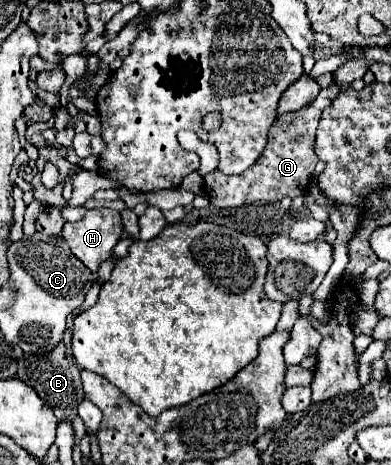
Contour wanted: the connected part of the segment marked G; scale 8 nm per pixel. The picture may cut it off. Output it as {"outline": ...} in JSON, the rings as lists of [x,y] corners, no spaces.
{"outline":[[[331,84],[321,90],[317,100],[305,106],[305,110],[297,110],[297,114],[285,114],[285,118],[277,118],[269,130],[267,144],[259,160],[239,176],[225,176],[219,170],[207,174],[203,178],[203,188],[211,198],[213,208],[233,208],[251,202],[279,202],[281,198],[297,198],[307,192],[311,174],[317,166],[317,156],[313,150],[315,130],[321,120],[321,112],[337,98],[339,86]]]}

